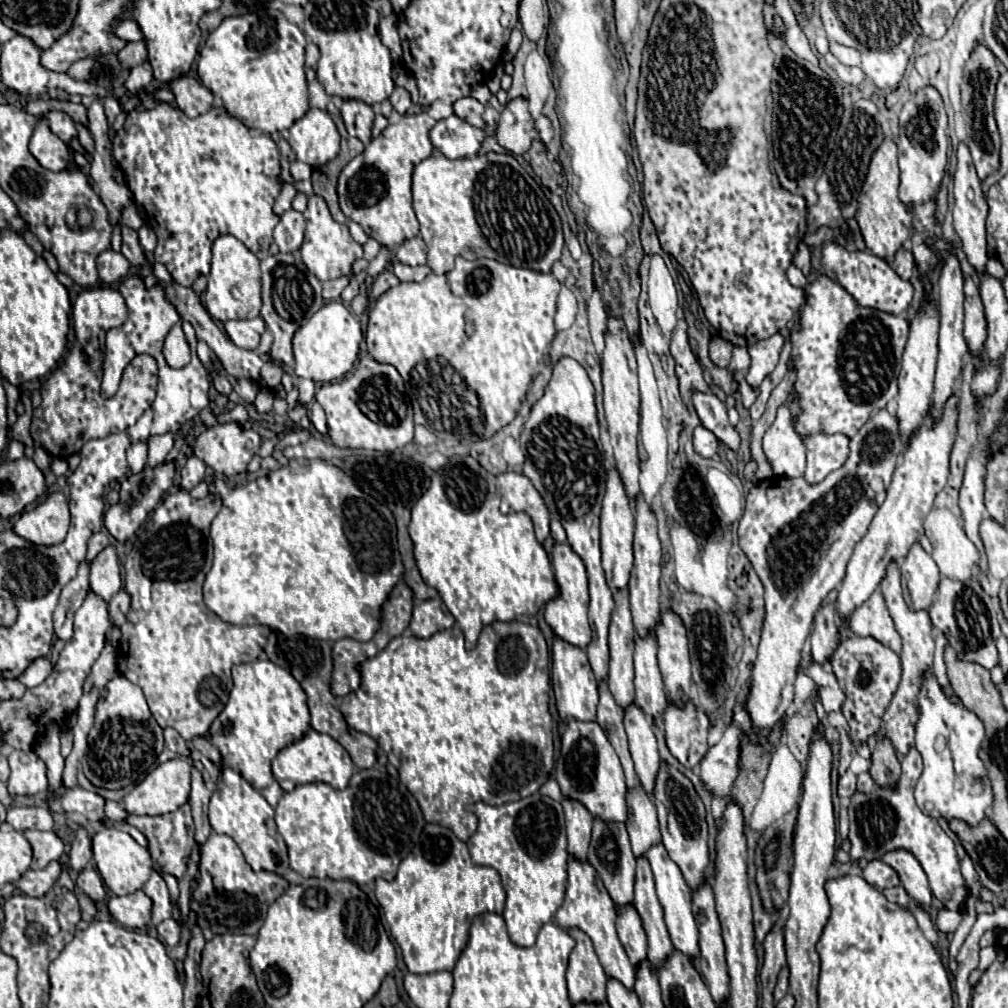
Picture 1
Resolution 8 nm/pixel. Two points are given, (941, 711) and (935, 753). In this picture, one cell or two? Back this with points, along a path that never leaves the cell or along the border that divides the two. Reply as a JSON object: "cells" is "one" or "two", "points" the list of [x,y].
{"cells":"one","points":[[931,731],[931,752]]}

